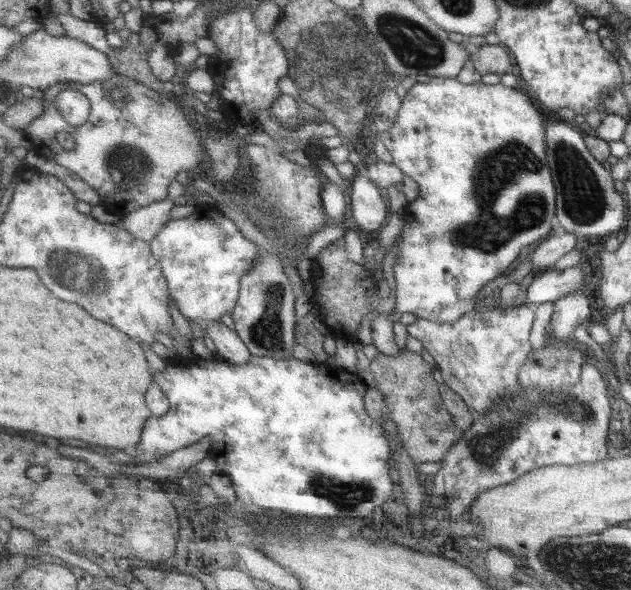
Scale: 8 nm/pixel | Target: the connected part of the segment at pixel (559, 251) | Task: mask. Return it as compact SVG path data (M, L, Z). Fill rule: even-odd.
M555 230L543 242L539 242L537 249L531 252L531 270L537 266L539 270L550 269L555 261L563 254L567 254L575 247L576 236L565 231Z

